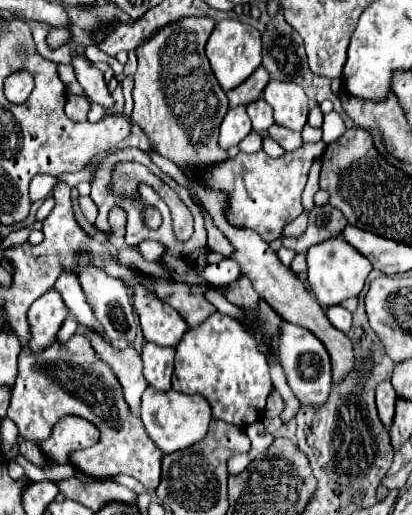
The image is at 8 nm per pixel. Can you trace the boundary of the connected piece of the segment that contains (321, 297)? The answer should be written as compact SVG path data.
M342 236L324 240L316 246L312 246L306 254L306 260L308 260L310 288L322 306L334 306L346 298L358 296L372 270L372 264L368 262L368 258L364 258L356 248L352 248L348 242L344 242Z

